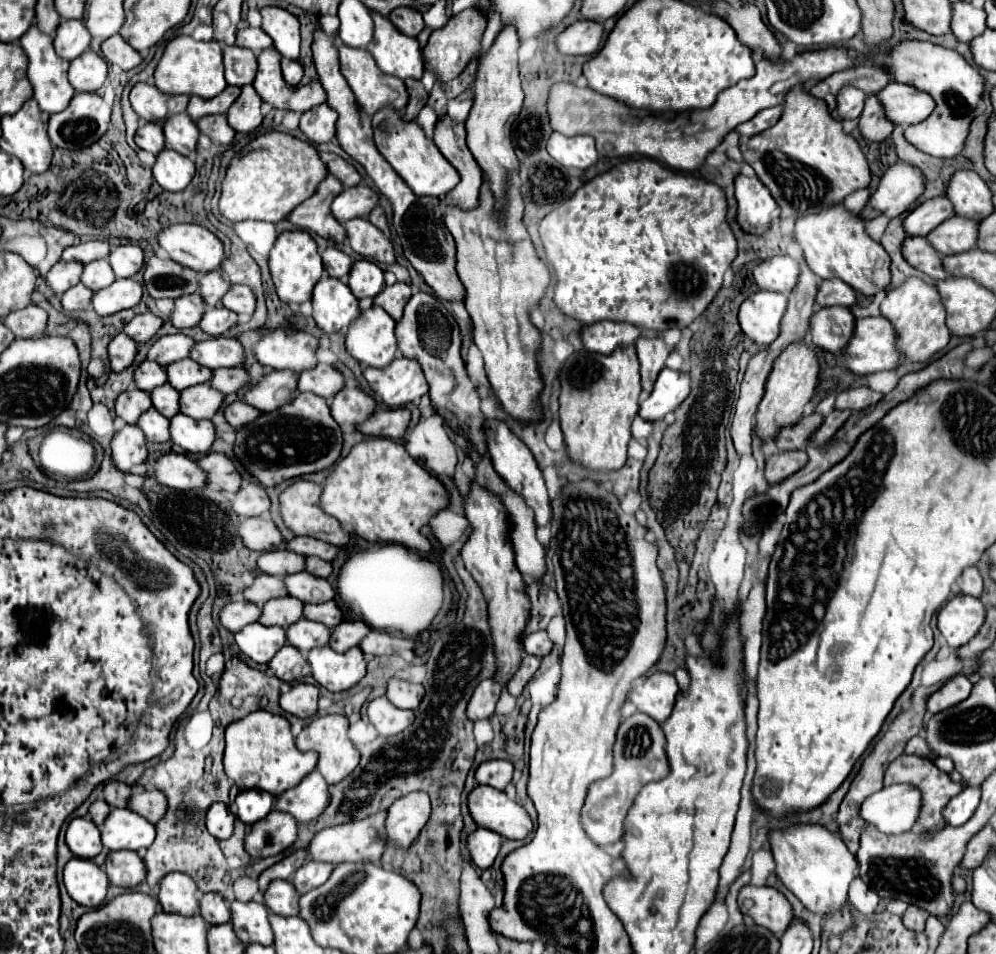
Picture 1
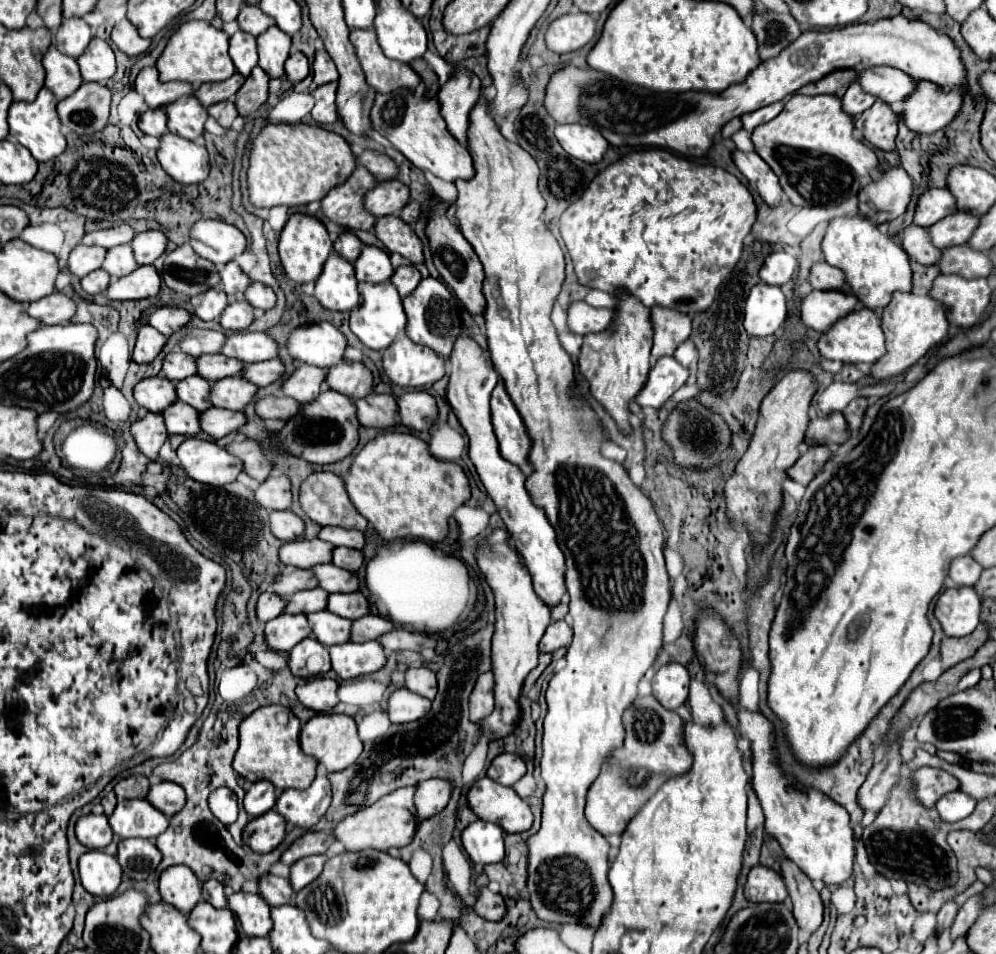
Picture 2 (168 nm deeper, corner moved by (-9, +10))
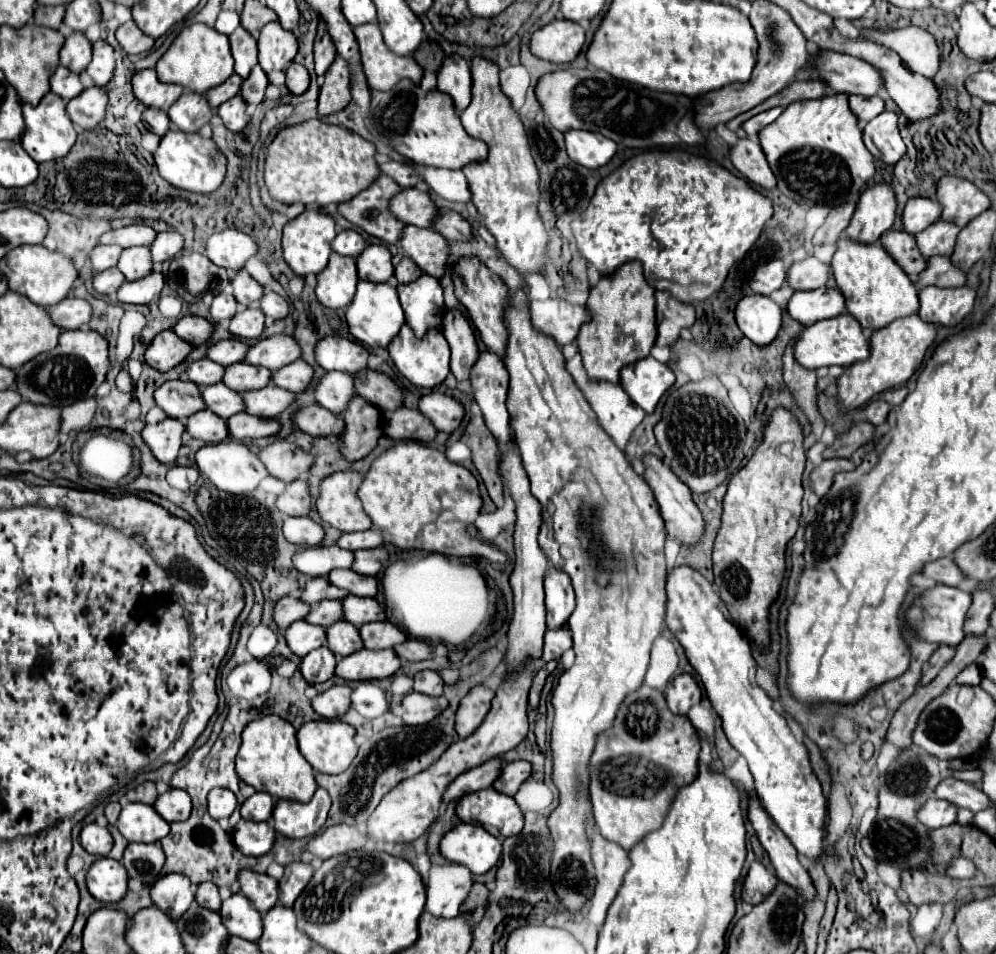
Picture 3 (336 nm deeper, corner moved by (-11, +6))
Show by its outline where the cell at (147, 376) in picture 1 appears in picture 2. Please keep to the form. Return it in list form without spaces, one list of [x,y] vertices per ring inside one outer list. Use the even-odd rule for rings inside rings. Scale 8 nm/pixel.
[[[168,353],[162,361],[162,377],[176,383],[196,373],[196,359],[186,353]]]

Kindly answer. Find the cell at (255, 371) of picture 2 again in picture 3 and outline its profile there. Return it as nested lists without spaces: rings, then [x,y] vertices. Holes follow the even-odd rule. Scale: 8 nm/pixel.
[[[302,359],[274,371],[274,375],[272,375],[274,385],[278,385],[286,391],[292,391],[292,393],[306,391],[306,387],[312,383],[312,379],[314,379],[314,369],[312,369],[312,365],[308,365]]]

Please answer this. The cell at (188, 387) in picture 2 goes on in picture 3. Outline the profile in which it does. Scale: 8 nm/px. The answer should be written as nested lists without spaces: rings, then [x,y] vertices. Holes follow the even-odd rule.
[[[224,383],[202,387],[202,397],[204,397],[208,409],[224,419],[244,411],[244,399],[240,397],[240,393],[228,389]]]

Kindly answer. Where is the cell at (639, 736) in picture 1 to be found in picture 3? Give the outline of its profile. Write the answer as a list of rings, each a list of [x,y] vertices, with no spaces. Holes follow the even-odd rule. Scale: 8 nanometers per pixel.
[[[644,683],[636,693],[628,693],[620,703],[612,729],[598,735],[588,763],[588,793],[602,837],[632,849],[644,833],[658,829],[672,797],[698,777],[698,753],[698,731],[688,717],[674,715],[668,709],[660,689]]]

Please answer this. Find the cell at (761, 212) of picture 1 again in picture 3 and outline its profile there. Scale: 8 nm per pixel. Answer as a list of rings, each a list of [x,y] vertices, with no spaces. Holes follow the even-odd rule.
[[[738,139],[734,147],[730,147],[730,159],[734,167],[750,181],[760,187],[776,187],[776,177],[770,171],[770,165],[764,157],[760,143],[750,139]]]

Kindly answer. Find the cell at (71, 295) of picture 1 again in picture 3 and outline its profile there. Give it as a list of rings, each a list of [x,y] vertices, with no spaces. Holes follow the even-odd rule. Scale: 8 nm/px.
[[[112,267],[94,275],[94,289],[100,295],[114,295],[122,283],[124,283],[124,275],[120,273],[118,267]]]

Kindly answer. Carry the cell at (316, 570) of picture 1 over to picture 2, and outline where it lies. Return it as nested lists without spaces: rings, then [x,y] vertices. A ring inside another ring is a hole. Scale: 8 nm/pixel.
[[[336,547],[332,553],[332,563],[348,571],[358,571],[362,565],[362,551],[354,551],[348,547]]]

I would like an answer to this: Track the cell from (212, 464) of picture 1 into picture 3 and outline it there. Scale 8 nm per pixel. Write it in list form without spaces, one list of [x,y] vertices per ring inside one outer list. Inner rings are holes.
[[[284,439],[264,447],[258,453],[258,457],[262,459],[262,463],[270,471],[270,475],[274,475],[286,483],[292,483],[292,481],[300,479],[302,475],[306,475],[314,463],[314,457],[310,453],[298,449],[298,445],[284,441]]]

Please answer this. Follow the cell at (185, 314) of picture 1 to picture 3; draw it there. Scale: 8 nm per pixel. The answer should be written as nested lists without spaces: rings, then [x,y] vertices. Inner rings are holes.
[[[220,293],[214,297],[214,303],[210,307],[210,315],[212,319],[218,323],[222,319],[232,319],[236,315],[236,299],[232,297],[232,293]]]

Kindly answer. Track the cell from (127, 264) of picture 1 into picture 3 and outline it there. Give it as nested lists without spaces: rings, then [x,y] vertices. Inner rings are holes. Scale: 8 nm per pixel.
[[[166,231],[166,233],[158,233],[156,241],[150,245],[152,251],[152,259],[154,263],[162,263],[168,261],[172,257],[176,257],[184,247],[184,237],[176,231]]]

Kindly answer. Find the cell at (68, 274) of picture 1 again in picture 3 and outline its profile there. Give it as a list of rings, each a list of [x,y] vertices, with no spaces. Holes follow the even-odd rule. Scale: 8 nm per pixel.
[[[96,245],[94,251],[90,253],[94,271],[104,271],[104,269],[116,267],[122,251],[124,251],[124,249],[122,249],[120,245]]]

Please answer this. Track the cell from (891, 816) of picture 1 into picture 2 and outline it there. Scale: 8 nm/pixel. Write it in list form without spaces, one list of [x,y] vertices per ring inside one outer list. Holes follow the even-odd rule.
[[[932,767],[912,771],[910,779],[914,781],[914,799],[928,809],[932,809],[942,795],[958,789],[958,781],[950,773]]]

